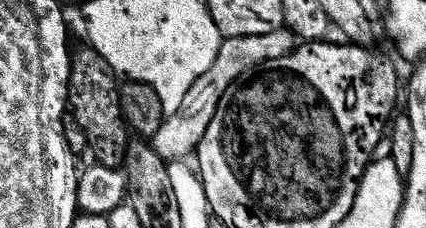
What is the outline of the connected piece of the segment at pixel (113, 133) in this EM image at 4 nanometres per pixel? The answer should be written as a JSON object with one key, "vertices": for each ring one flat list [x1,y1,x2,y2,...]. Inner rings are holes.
{"vertices":[[89,45,73,52,70,61,69,114,74,115,77,124,84,129,87,145,97,162,103,167,121,168,126,161,126,151,132,142,131,132,126,126,120,105,120,79,114,74,112,65,96,53]]}

